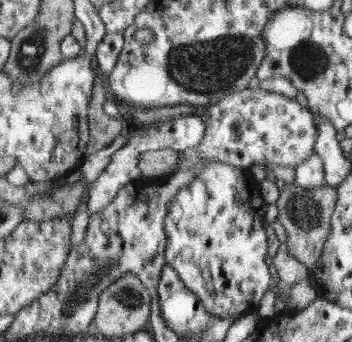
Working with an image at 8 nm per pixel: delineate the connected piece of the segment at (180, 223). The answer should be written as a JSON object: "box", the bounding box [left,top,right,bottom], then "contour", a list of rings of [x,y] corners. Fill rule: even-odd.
{"box":[165,162,270,319],"contour":[[[212,162],[208,164],[190,184],[178,190],[178,195],[170,200],[165,219],[166,248],[168,265],[174,268],[185,284],[185,288],[196,294],[202,307],[211,317],[220,319],[239,318],[246,308],[258,306],[262,296],[270,288],[270,266],[266,262],[266,232],[264,232],[264,212],[266,204],[258,192],[258,182],[246,182],[246,174],[236,170],[234,165]]]}

